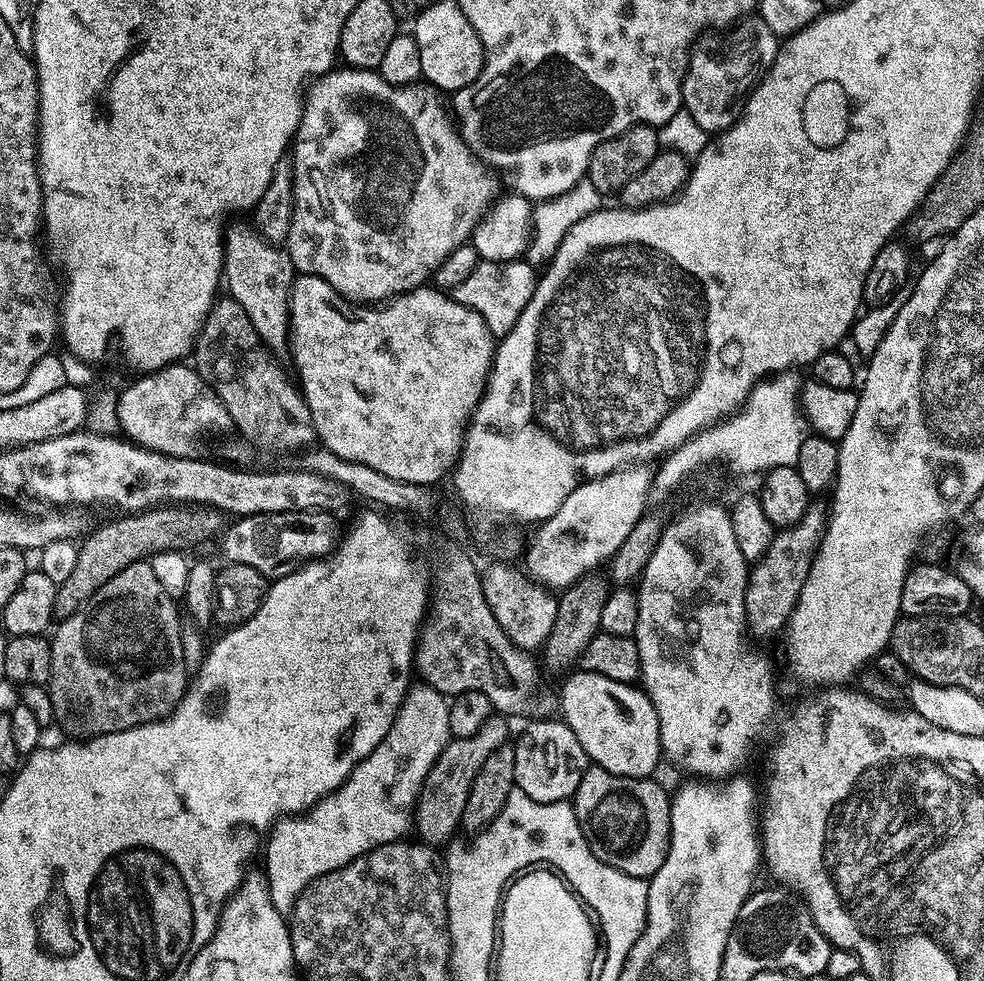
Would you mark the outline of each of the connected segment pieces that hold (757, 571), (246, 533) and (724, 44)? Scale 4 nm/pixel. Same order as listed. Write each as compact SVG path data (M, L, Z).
M816 502L809 503L802 518L791 528L784 528L773 535L770 550L757 561L748 573L748 585L744 591L744 627L747 635L756 640L779 637L788 627L788 619L802 594L806 574L810 572L816 548L824 536L828 512Z
M317 510L314 512L267 512L266 514L258 514L257 516L241 516L233 519L231 523L225 527L222 533L222 539L219 541L220 548L224 551L224 560L230 564L241 564L242 566L254 566L254 570L258 570L264 575L265 578L279 578L290 574L296 568L300 567L301 564L307 564L309 560L318 560L327 557L329 553L335 549L338 543L338 532L336 536L336 520L331 511L328 510Z
M749 14L721 36L701 35L688 53L688 69L682 82L682 108L709 134L719 134L736 121L738 105L756 87L774 62L778 38L759 15Z

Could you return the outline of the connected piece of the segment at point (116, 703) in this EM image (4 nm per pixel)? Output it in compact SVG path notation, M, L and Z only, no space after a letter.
M139 560L130 566L126 566L126 570L118 570L118 574L114 574L114 578L110 578L110 582L106 582L106 586L99 588L88 603L80 608L72 616L67 616L55 625L56 633L50 636L52 645L52 678L46 685L46 691L52 698L52 705L57 714L69 712L72 716L80 719L82 727L88 731L88 734L103 734L106 732L121 732L122 730L130 730L134 726L142 726L149 724L155 720L163 720L166 716L171 716L172 711L176 709L176 704L188 688L190 683L190 675L186 670L186 656L182 652L182 638L180 637L180 621L181 613L176 613L177 601L170 594L166 594L166 590L162 590L162 582L158 582L157 576L154 574L151 563L148 560Z

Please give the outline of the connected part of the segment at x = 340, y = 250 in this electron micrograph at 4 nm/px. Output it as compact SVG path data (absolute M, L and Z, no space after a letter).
M340 66L331 72L325 72L311 85L304 103L304 117L301 118L294 137L296 156L294 155L292 160L296 201L294 222L290 222L286 251L290 254L297 273L317 276L330 282L334 290L338 290L353 302L387 302L401 292L413 292L415 288L425 287L435 277L446 254L469 243L477 221L487 211L489 204L497 199L496 180L465 147L445 101L443 104L440 99L441 93L427 83L417 82L404 87L391 85L383 80L378 71L367 68Z

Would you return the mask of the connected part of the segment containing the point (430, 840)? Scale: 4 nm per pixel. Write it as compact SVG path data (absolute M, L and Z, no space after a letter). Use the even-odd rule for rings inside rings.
M493 714L470 738L449 739L448 745L442 750L442 754L434 762L430 774L426 774L424 784L420 787L420 798L414 809L414 832L421 841L428 846L444 844L460 828L462 810L466 810L466 798L470 798L470 790L478 770L482 770L482 762L494 754L503 744L509 743L509 721L503 715Z

